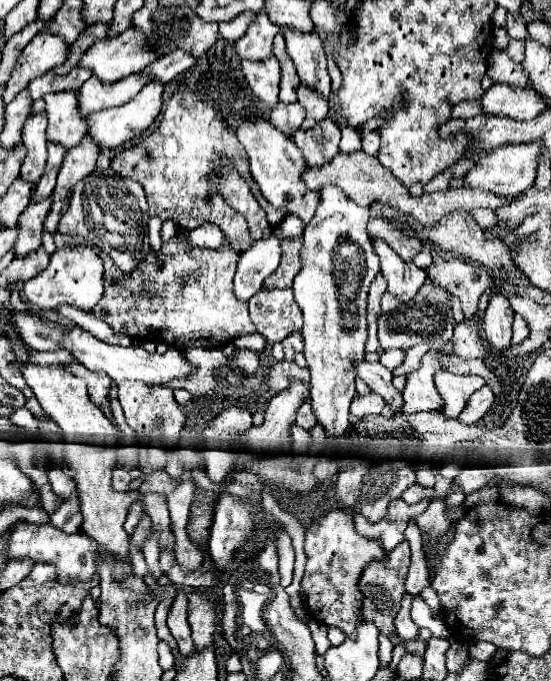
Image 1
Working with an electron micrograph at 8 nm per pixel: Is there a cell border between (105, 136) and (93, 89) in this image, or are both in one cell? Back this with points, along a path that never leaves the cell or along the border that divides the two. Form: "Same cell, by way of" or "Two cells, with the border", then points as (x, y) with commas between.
Two cells, with the border (87, 116), (91, 113), (111, 110), (112, 108), (122, 107), (130, 103), (143, 90), (143, 87), (146, 87), (147, 83), (150, 83), (153, 79)

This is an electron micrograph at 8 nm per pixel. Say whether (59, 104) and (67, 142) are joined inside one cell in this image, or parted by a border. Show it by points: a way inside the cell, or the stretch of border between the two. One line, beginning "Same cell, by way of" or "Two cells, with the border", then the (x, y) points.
Same cell, by way of (64, 127)

